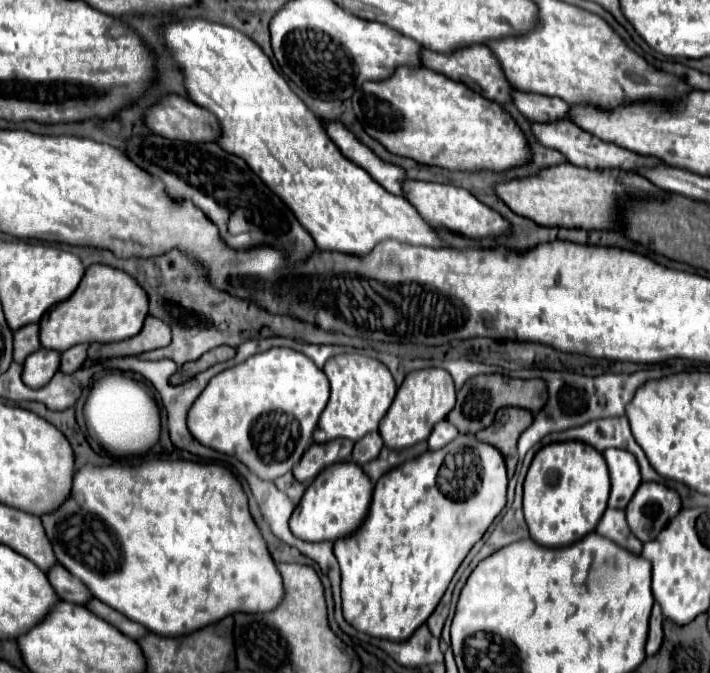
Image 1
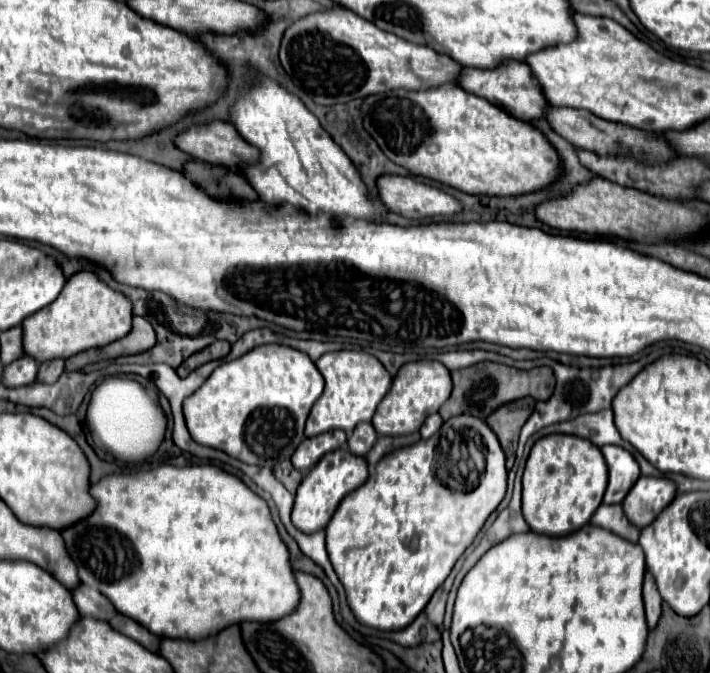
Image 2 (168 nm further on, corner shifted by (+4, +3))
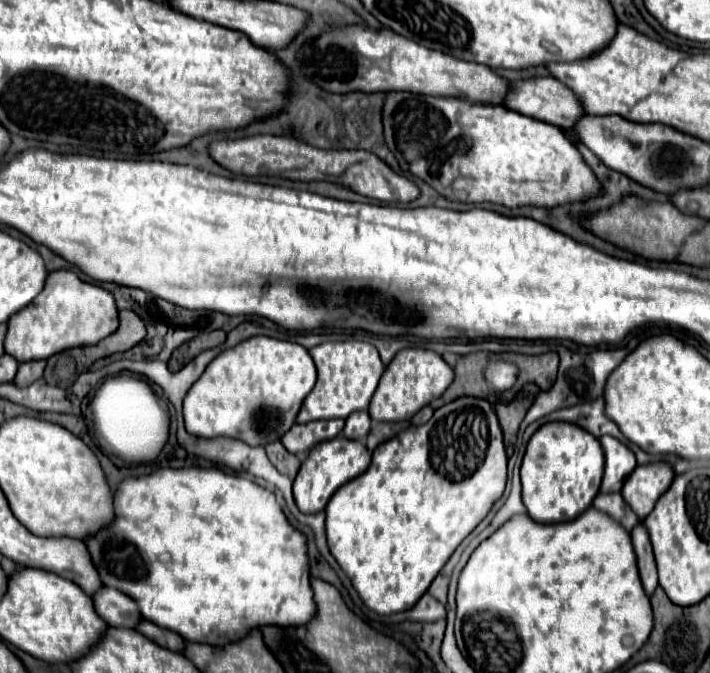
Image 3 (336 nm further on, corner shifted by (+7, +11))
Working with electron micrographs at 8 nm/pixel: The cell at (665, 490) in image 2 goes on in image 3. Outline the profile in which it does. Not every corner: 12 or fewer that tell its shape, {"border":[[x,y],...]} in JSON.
{"border":[[667,463],[639,465],[621,495],[643,521],[669,489]]}

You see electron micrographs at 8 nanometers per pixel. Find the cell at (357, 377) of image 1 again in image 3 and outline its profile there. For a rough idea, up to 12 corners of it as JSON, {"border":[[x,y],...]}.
{"border":[[365,341],[321,343],[297,423],[367,409],[385,371]]}

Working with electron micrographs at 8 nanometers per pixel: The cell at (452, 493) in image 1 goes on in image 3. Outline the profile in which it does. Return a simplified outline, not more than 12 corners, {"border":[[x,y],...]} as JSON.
{"border":[[485,399],[373,451],[327,503],[329,551],[407,611],[503,495]]}

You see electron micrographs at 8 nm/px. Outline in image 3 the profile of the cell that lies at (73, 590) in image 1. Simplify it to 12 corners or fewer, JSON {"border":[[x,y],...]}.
{"border":[[113,587],[91,599],[111,627],[133,629],[141,619],[135,601]]}

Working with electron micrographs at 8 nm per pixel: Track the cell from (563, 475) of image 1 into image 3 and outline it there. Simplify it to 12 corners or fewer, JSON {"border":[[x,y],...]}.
{"border":[[553,421],[527,443],[523,505],[539,523],[591,507],[603,449]]}

